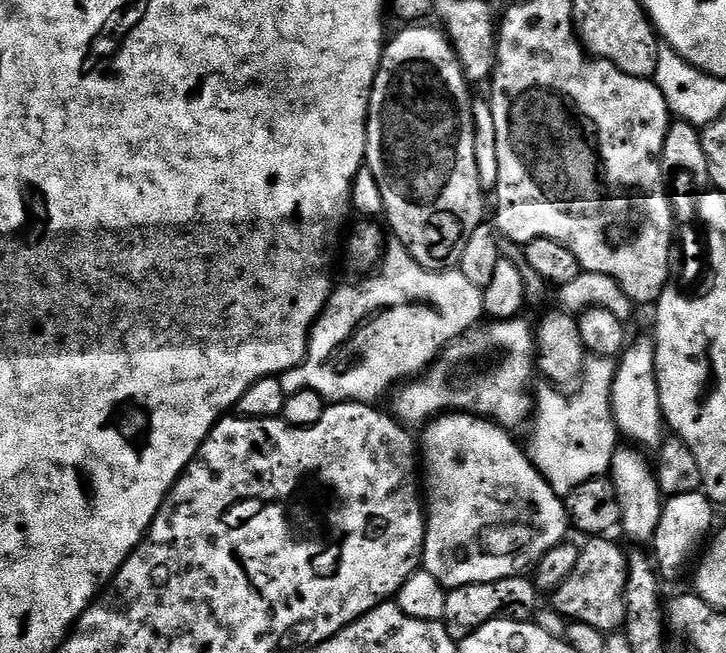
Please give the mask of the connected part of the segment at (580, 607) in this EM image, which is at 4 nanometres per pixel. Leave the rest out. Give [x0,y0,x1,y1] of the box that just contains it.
[550,538,628,634]

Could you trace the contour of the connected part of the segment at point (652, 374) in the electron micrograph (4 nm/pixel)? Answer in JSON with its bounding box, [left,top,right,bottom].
[612,335,666,449]

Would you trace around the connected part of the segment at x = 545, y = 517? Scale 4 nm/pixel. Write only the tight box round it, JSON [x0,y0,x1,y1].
[418,412,570,590]

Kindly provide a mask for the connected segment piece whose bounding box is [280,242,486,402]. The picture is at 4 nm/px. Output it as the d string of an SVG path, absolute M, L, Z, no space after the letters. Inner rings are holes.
M399 242L387 245L386 255L375 274L356 283L360 284L344 284L341 288L339 285L333 291L328 305L312 326L303 362L280 376L285 393L309 388L318 390L328 402L376 402L379 396L387 397L401 382L419 377L452 339L455 341L473 331L486 316L483 288L473 286L459 270L434 272L424 268Z

